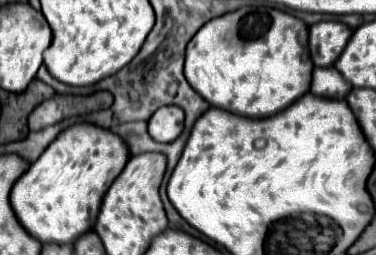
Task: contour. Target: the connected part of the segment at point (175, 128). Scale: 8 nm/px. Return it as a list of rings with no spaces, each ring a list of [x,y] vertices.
[[[173,105],[161,107],[149,119],[149,133],[155,141],[169,143],[181,135],[183,123],[185,123],[185,113],[181,111],[181,107],[173,107]]]

